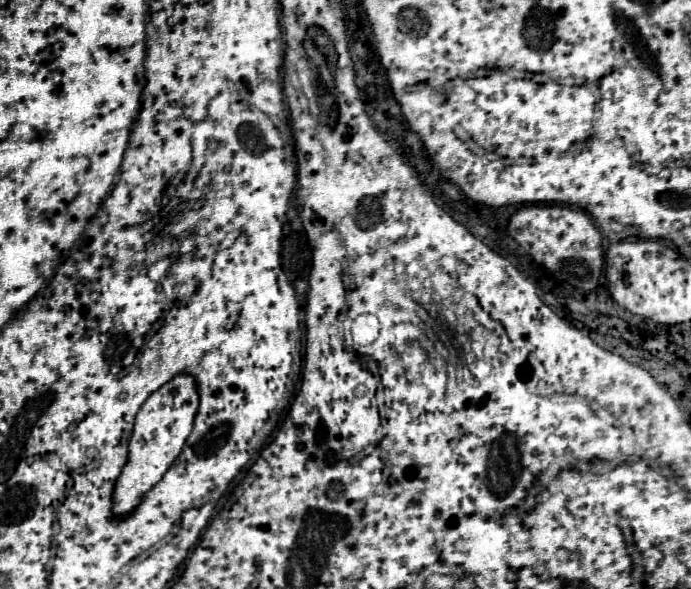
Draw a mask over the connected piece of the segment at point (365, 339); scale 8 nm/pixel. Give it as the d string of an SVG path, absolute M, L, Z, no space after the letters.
M362 314L353 322L351 332L353 340L358 345L373 342L379 334L379 322L376 317Z

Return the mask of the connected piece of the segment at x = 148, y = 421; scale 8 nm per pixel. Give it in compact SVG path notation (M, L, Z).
M175 376L171 382L163 384L153 392L141 406L133 436L129 442L129 464L123 468L115 492L113 492L113 512L117 516L127 516L141 502L141 496L149 492L167 472L171 462L181 454L189 432L193 430L193 416L197 414L199 394L193 376Z

